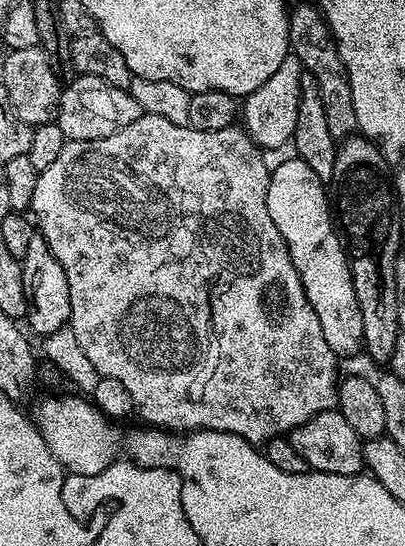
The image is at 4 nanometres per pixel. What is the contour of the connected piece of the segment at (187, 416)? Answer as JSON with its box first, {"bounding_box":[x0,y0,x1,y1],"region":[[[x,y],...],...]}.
{"bounding_box":[29,113,340,443],"region":[[[143,113],[136,123],[128,123],[128,127],[120,127],[120,131],[104,139],[67,141],[59,157],[38,174],[36,195],[32,195],[29,212],[36,222],[37,232],[56,255],[60,267],[64,267],[64,275],[68,275],[68,327],[76,335],[80,351],[88,355],[88,363],[98,376],[117,379],[128,387],[134,413],[142,416],[147,426],[167,431],[215,429],[240,435],[251,443],[265,443],[289,434],[300,423],[312,419],[312,415],[320,415],[320,411],[337,406],[340,361],[332,347],[324,343],[320,319],[316,319],[316,311],[312,311],[312,303],[308,303],[308,295],[288,247],[280,231],[276,231],[272,215],[268,215],[266,192],[269,182],[270,170],[264,165],[262,150],[237,124],[229,125],[224,131],[196,131],[189,125],[168,123],[168,119],[160,119],[160,115],[151,113]]]}

